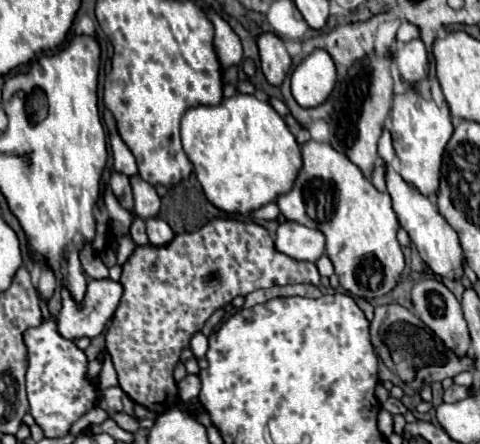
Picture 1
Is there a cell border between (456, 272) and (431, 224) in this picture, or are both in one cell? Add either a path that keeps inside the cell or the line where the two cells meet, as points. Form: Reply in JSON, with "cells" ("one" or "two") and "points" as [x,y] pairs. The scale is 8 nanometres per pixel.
{"cells":"one","points":[[450,246]]}

